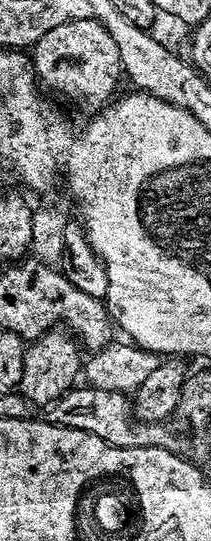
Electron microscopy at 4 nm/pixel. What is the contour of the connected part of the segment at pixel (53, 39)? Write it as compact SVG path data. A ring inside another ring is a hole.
M72 20L63 22L63 26L55 26L55 30L47 30L47 34L33 45L31 59L33 71L46 89L62 92L67 99L86 104L92 110L110 103L117 79L123 76L115 38L111 38L105 27L94 20Z

